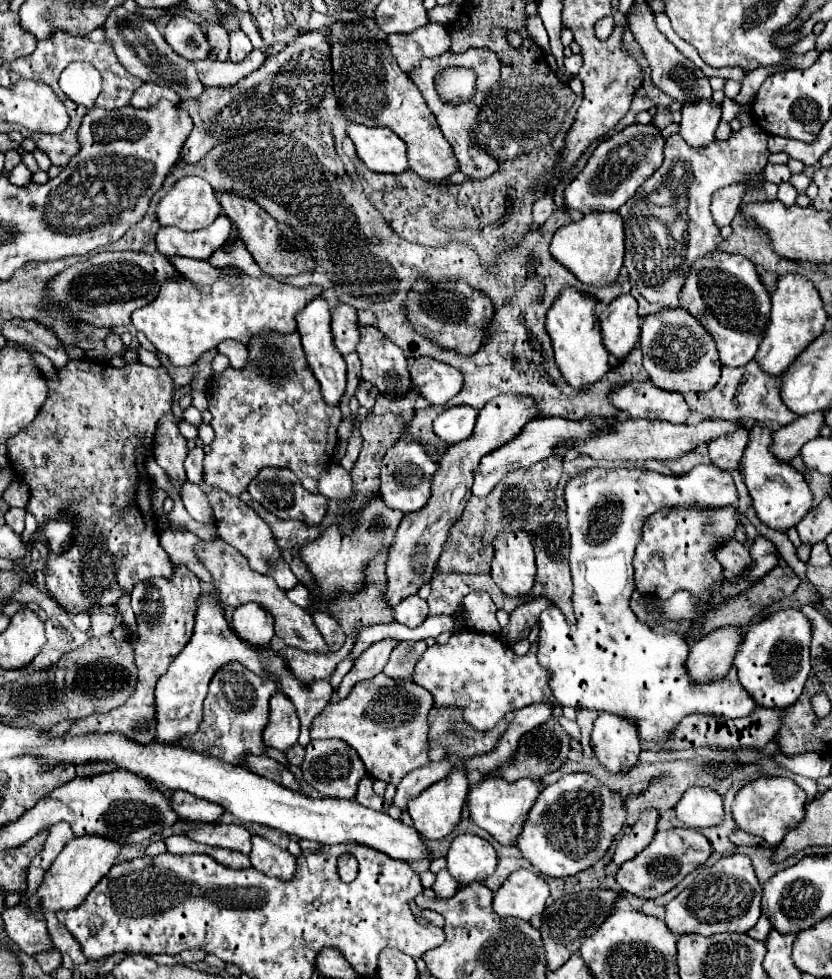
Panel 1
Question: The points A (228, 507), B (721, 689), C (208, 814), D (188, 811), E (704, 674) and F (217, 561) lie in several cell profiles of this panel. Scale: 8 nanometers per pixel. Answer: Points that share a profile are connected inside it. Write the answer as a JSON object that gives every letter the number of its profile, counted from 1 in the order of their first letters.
{"A":1,"B":2,"C":3,"D":3,"E":4,"F":5}

